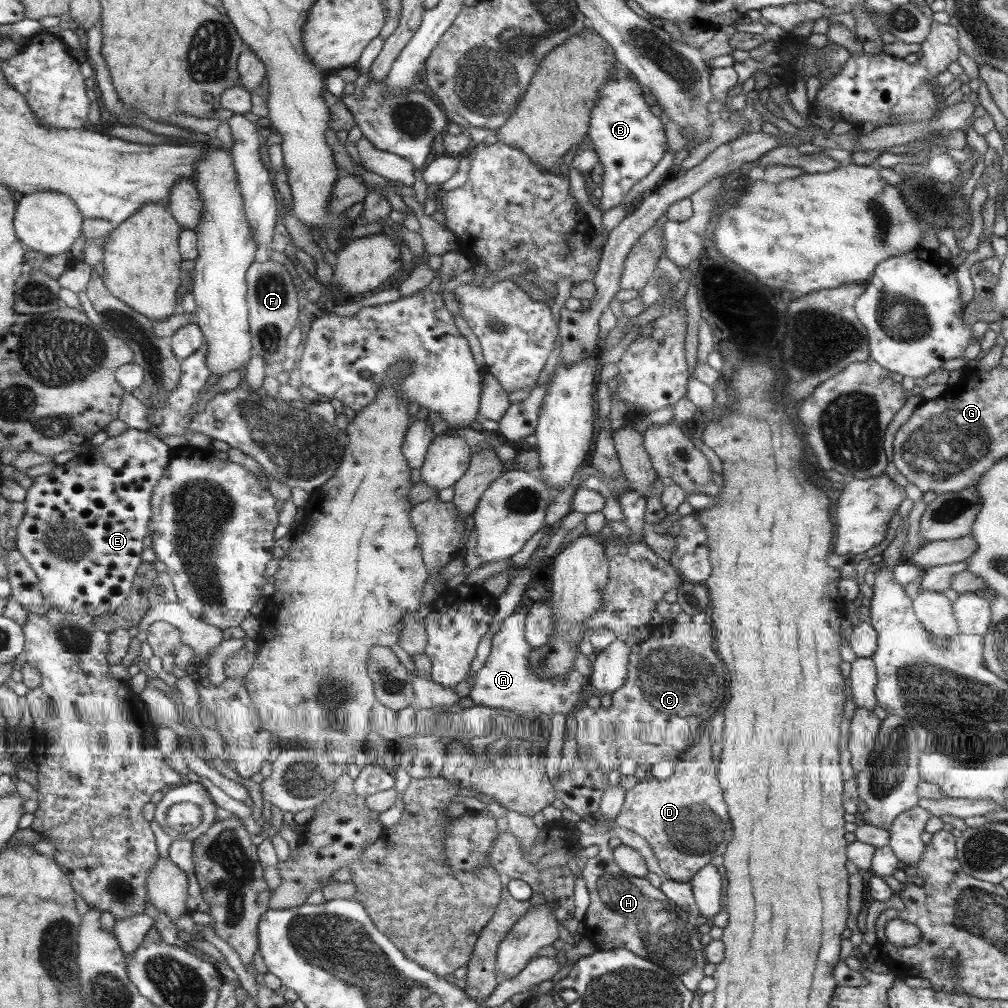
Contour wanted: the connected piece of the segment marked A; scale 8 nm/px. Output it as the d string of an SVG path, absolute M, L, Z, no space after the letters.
M517 605L514 611L503 618L495 635L490 638L490 651L484 666L476 672L474 686L468 697L475 705L487 706L490 709L500 708L514 712L516 715L531 713L566 714L575 706L579 692L582 692L583 675L574 669L562 677L544 679L535 674L535 668L530 661L533 647L525 639L526 613L524 605Z

